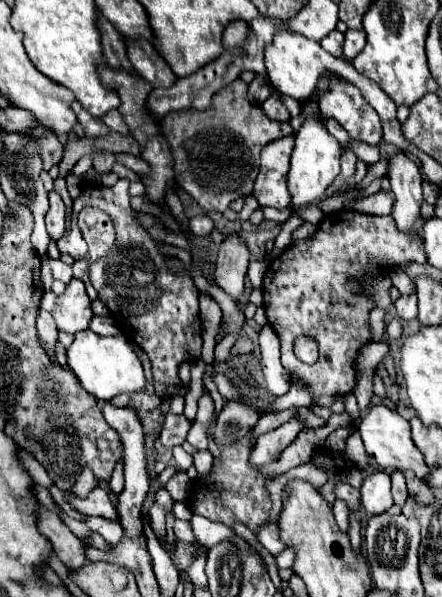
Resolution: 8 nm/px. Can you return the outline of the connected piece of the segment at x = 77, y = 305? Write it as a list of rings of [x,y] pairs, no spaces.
[[[73,278],[67,284],[67,290],[63,292],[63,296],[57,298],[53,318],[59,330],[71,332],[71,334],[89,328],[93,312],[91,312],[91,300],[87,298],[87,292],[85,292],[85,284],[81,280]]]

